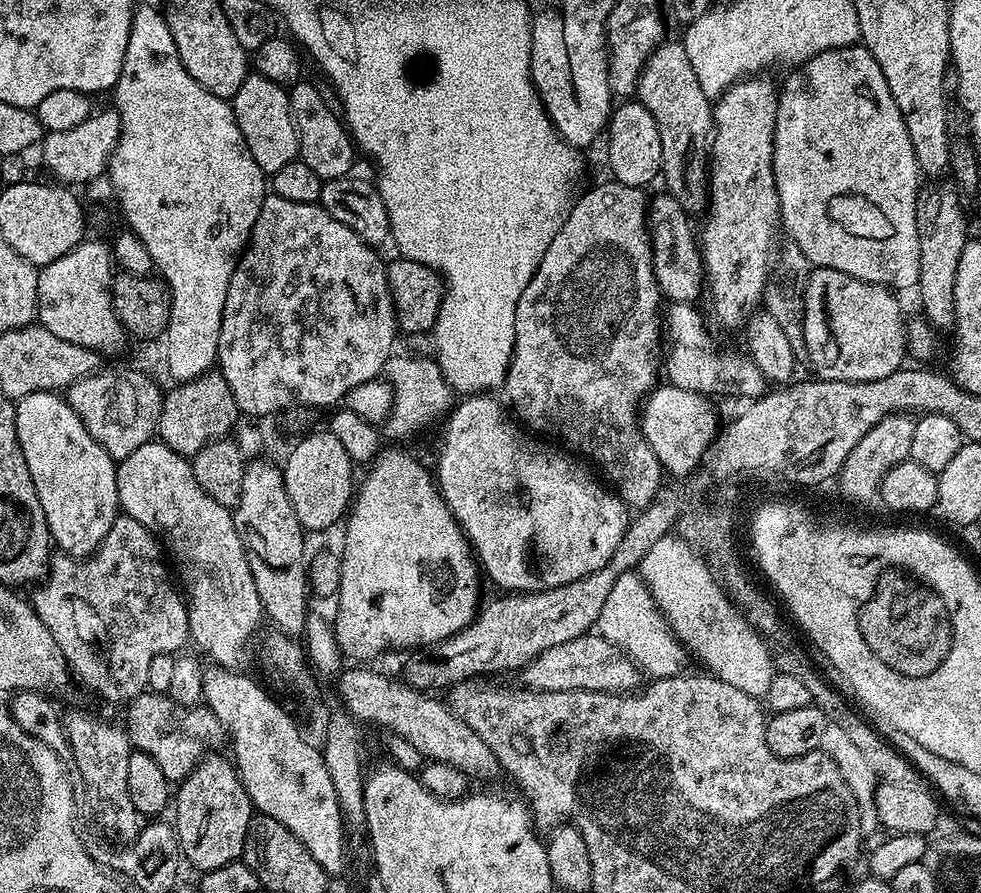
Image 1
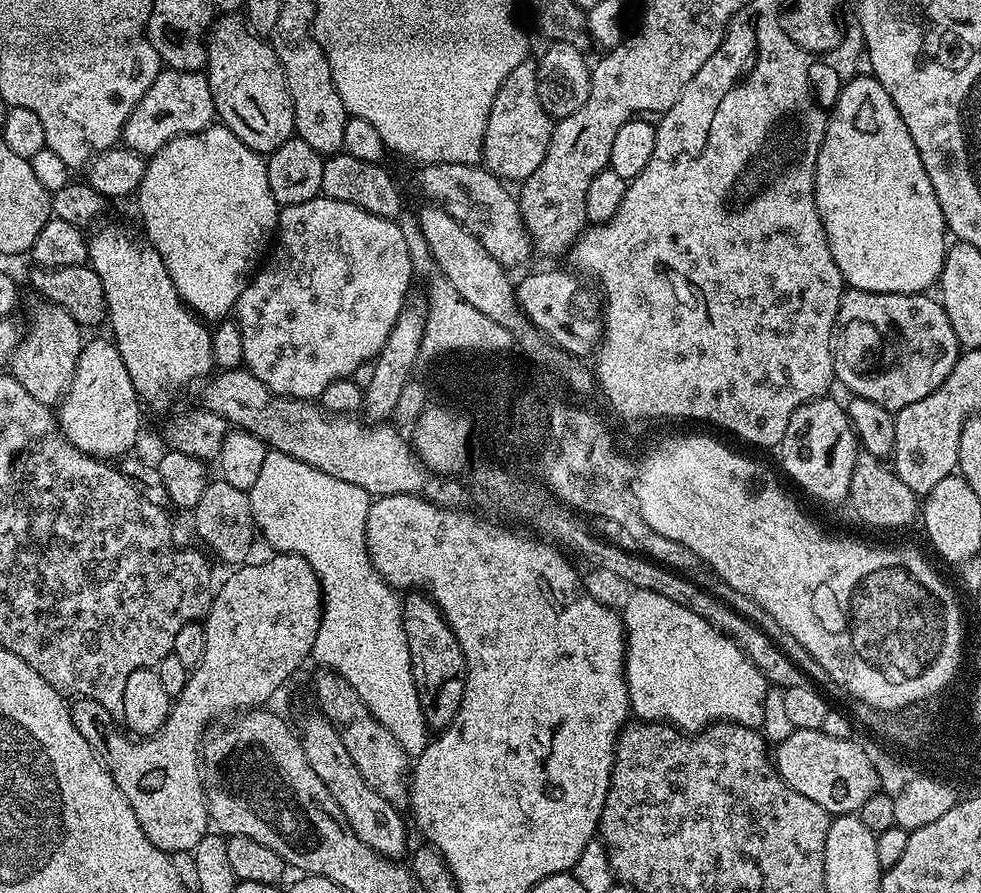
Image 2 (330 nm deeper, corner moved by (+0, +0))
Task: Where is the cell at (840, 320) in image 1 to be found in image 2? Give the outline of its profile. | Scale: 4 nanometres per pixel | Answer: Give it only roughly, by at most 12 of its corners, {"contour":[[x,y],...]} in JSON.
{"contour":[[849,287],[836,318],[902,334],[878,406],[926,398],[962,354],[939,299]]}

